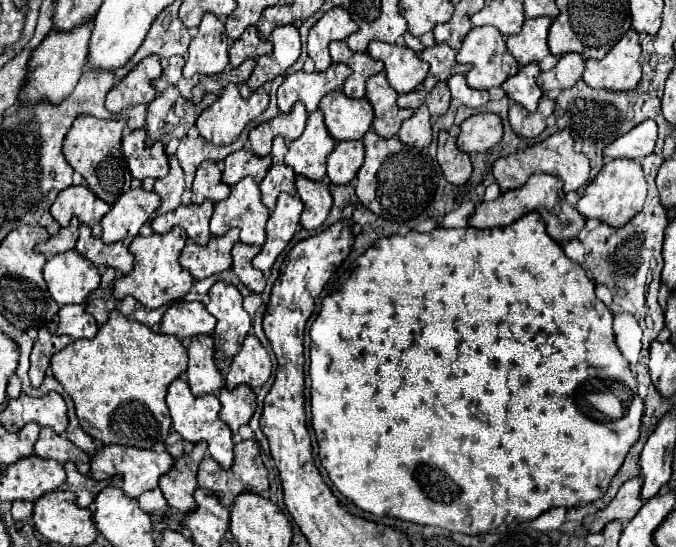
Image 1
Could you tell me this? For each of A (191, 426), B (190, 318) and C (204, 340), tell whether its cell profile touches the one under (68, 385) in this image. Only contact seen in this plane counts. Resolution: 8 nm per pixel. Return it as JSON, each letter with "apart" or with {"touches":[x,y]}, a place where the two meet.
{"A":{"touches":[166,402]},"B":{"touches":[172,335]},"C":{"touches":[187,356]}}

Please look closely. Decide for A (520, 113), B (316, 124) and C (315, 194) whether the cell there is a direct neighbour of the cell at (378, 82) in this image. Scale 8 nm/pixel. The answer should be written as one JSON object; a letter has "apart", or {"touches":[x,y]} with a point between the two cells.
{"A":"apart","B":"apart","C":"apart"}

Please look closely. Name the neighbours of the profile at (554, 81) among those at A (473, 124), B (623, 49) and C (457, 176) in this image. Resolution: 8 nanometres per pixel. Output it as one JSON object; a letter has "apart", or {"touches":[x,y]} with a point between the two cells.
{"A":"apart","B":{"touches":[583,69]},"C":"apart"}

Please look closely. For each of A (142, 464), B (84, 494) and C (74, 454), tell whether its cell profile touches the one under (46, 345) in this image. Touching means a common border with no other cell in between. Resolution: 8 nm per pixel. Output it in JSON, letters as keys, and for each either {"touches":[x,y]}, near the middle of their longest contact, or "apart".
{"A":"apart","B":"apart","C":"apart"}

